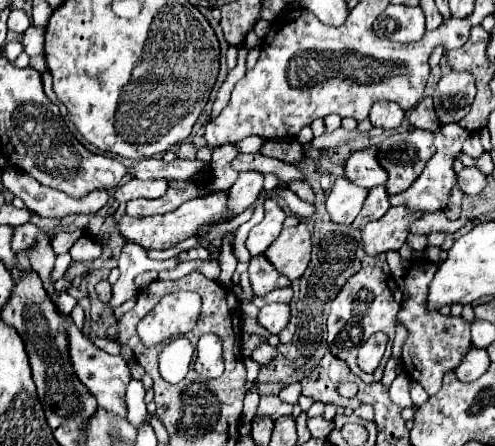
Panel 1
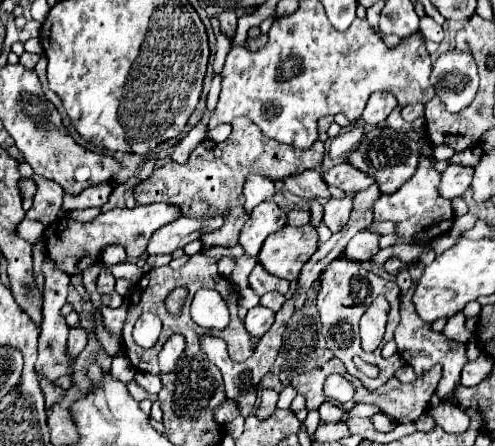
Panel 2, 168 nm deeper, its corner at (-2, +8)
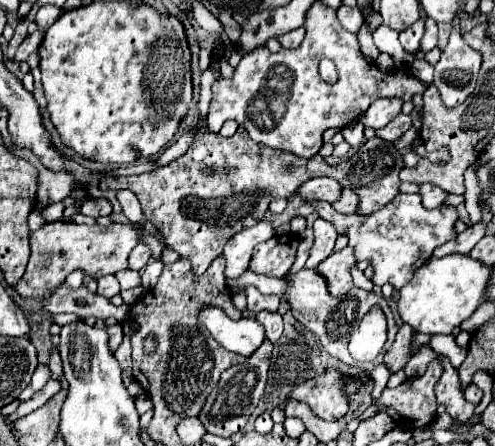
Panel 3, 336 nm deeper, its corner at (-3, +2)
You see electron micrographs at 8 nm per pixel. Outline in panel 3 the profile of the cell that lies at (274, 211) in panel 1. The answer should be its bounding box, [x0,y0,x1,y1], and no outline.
[222,220,274,278]

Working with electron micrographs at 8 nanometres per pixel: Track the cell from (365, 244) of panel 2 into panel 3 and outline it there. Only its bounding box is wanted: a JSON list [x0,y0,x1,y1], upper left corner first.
[318,246,356,296]

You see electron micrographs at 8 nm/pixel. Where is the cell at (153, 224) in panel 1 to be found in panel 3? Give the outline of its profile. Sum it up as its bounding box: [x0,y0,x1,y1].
[12,222,138,298]

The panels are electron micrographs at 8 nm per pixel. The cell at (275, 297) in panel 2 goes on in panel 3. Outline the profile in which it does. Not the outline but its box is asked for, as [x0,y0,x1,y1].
[256,312,282,344]

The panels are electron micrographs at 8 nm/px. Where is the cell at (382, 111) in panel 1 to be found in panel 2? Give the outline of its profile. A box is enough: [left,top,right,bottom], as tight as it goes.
[361,92,397,126]

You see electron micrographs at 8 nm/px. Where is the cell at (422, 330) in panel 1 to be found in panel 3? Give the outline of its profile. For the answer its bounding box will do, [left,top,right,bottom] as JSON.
[436,356,476,420]

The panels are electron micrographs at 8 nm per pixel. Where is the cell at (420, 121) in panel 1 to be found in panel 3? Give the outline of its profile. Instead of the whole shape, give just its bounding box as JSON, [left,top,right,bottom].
[376,114,412,142]

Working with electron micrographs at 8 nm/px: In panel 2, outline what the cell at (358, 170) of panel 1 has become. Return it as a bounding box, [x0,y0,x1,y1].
[323,160,373,192]

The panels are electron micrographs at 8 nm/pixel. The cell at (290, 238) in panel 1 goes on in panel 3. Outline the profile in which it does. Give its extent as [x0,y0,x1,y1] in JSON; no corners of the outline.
[248,236,298,278]

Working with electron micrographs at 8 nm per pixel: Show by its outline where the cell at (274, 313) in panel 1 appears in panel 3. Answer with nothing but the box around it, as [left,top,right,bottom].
[200,308,264,356]

